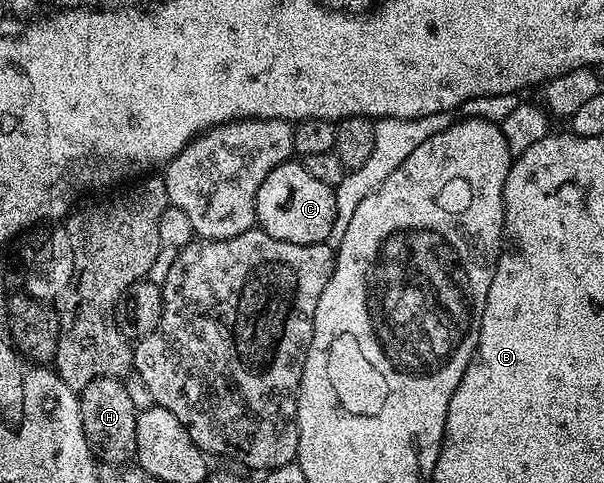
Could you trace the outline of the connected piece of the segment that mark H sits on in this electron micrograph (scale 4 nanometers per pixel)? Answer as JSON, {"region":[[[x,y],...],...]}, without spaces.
{"region":[[[99,377],[92,380],[79,392],[79,414],[82,415],[84,434],[89,444],[96,450],[97,456],[105,464],[121,465],[131,462],[137,449],[137,415],[139,410],[134,407],[134,401],[121,378]]]}

